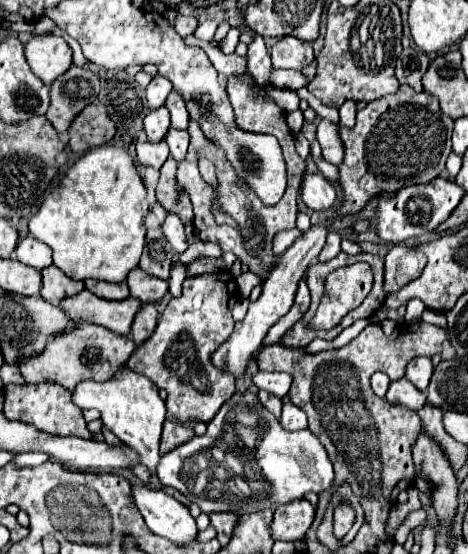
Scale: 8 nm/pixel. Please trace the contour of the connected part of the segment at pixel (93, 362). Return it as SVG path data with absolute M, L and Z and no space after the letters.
M75 322L73 328L49 336L49 342L45 344L45 350L41 354L19 358L19 370L25 382L37 384L43 380L55 380L61 382L61 386L73 390L83 380L105 382L107 378L111 378L115 370L119 370L121 364L129 360L133 350L135 342L129 336L117 336L111 330L97 324Z

